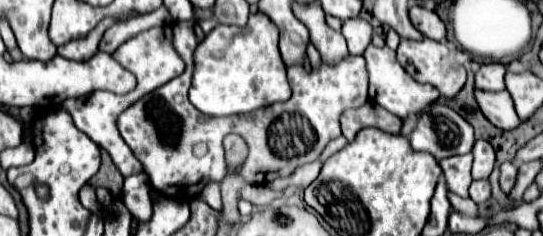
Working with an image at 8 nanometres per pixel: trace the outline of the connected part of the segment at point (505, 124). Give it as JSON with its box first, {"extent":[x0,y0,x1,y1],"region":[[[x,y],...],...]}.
{"extent":[475,90,521,130],"region":[[[475,90],[475,98],[477,98],[481,112],[493,126],[497,126],[501,130],[513,130],[521,124],[507,90],[499,92],[499,94],[487,94],[487,92]]]}

